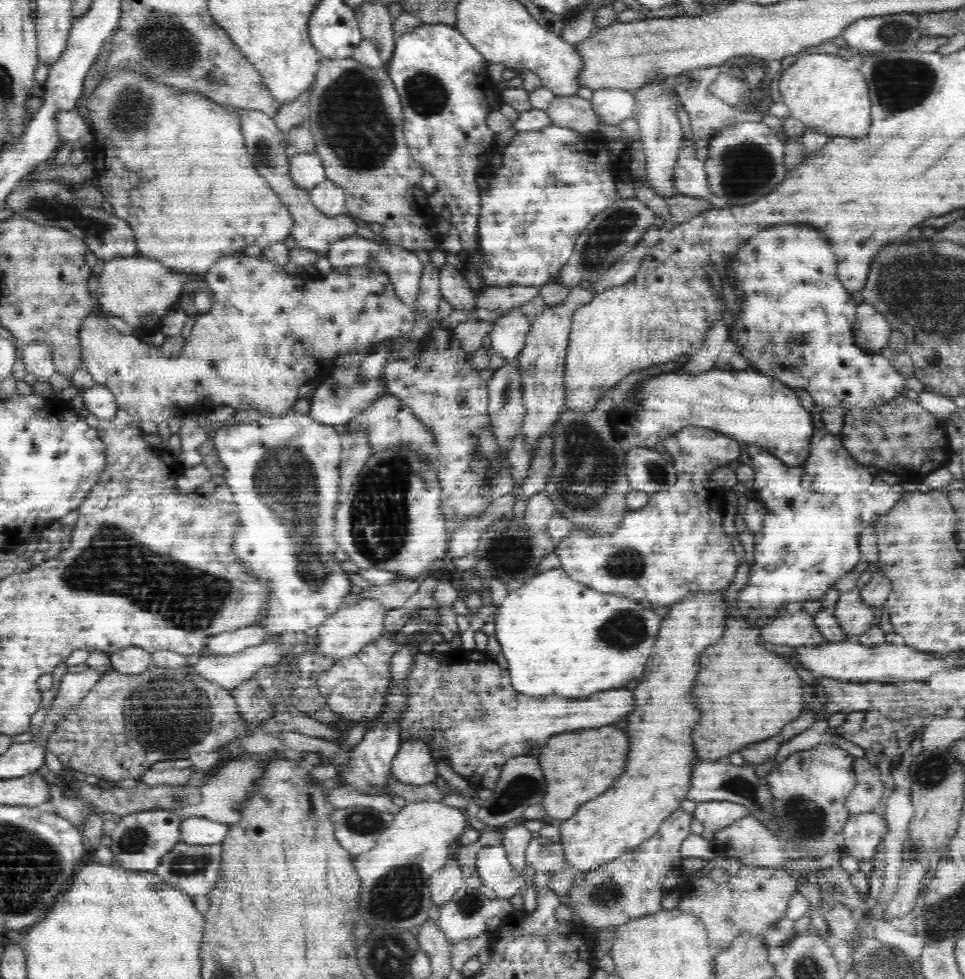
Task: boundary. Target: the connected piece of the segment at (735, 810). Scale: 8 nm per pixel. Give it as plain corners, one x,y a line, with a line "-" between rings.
712,800
696,804
693,816
704,827
702,837
710,841
714,834
740,818
750,814
749,810
738,803

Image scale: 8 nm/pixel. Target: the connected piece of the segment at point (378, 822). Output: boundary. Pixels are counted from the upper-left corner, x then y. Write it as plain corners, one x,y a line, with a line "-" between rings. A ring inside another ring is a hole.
351,806
332,811
335,837
354,858
376,846
377,838
392,824
394,816
372,807

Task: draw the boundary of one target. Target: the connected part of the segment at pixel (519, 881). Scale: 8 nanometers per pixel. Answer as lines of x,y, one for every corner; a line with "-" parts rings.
501,844
480,850
475,865
484,886
492,888
498,899
510,899
514,894
523,894
526,890
523,889
525,874
513,870

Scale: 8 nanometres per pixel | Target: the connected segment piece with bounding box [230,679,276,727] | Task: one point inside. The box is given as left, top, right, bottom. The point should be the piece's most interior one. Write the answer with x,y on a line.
249,709

